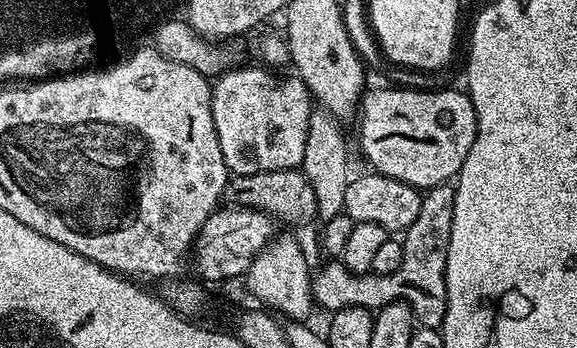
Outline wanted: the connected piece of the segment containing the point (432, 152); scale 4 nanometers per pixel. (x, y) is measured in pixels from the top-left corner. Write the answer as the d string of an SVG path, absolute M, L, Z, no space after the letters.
M392 87L368 89L359 105L359 142L369 166L418 190L452 181L449 168L445 168L441 140L437 140L437 136L445 136L445 120L441 120L441 88Z

